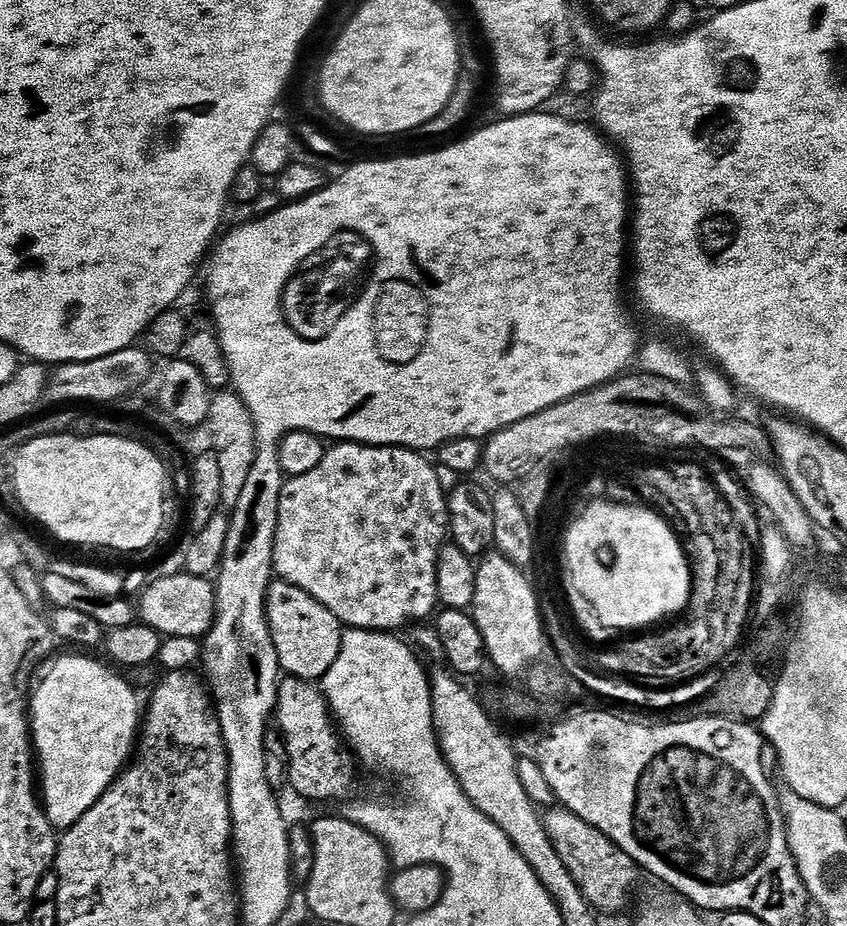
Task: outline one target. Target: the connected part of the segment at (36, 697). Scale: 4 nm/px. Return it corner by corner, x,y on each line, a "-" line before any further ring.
64,656
48,672
48,677
40,684
40,689
33,691
30,696
30,736
34,741
34,752
38,757
38,772
44,775
44,792
42,788
42,808
46,813
47,823
56,830
67,830
76,824
97,802
100,801
100,795
110,787
113,780
120,775
122,765
129,759
128,755
133,755
132,743
134,745
138,740
138,729
142,724
142,706
136,701
136,692
120,676
115,676
111,672
111,667
103,668
96,660
91,660
88,656

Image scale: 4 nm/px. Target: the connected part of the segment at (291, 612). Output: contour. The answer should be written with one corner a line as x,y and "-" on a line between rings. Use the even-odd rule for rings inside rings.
273,582
268,585
266,615
280,667
289,677
316,682
334,666
340,653
342,625
340,619
311,594
292,584

